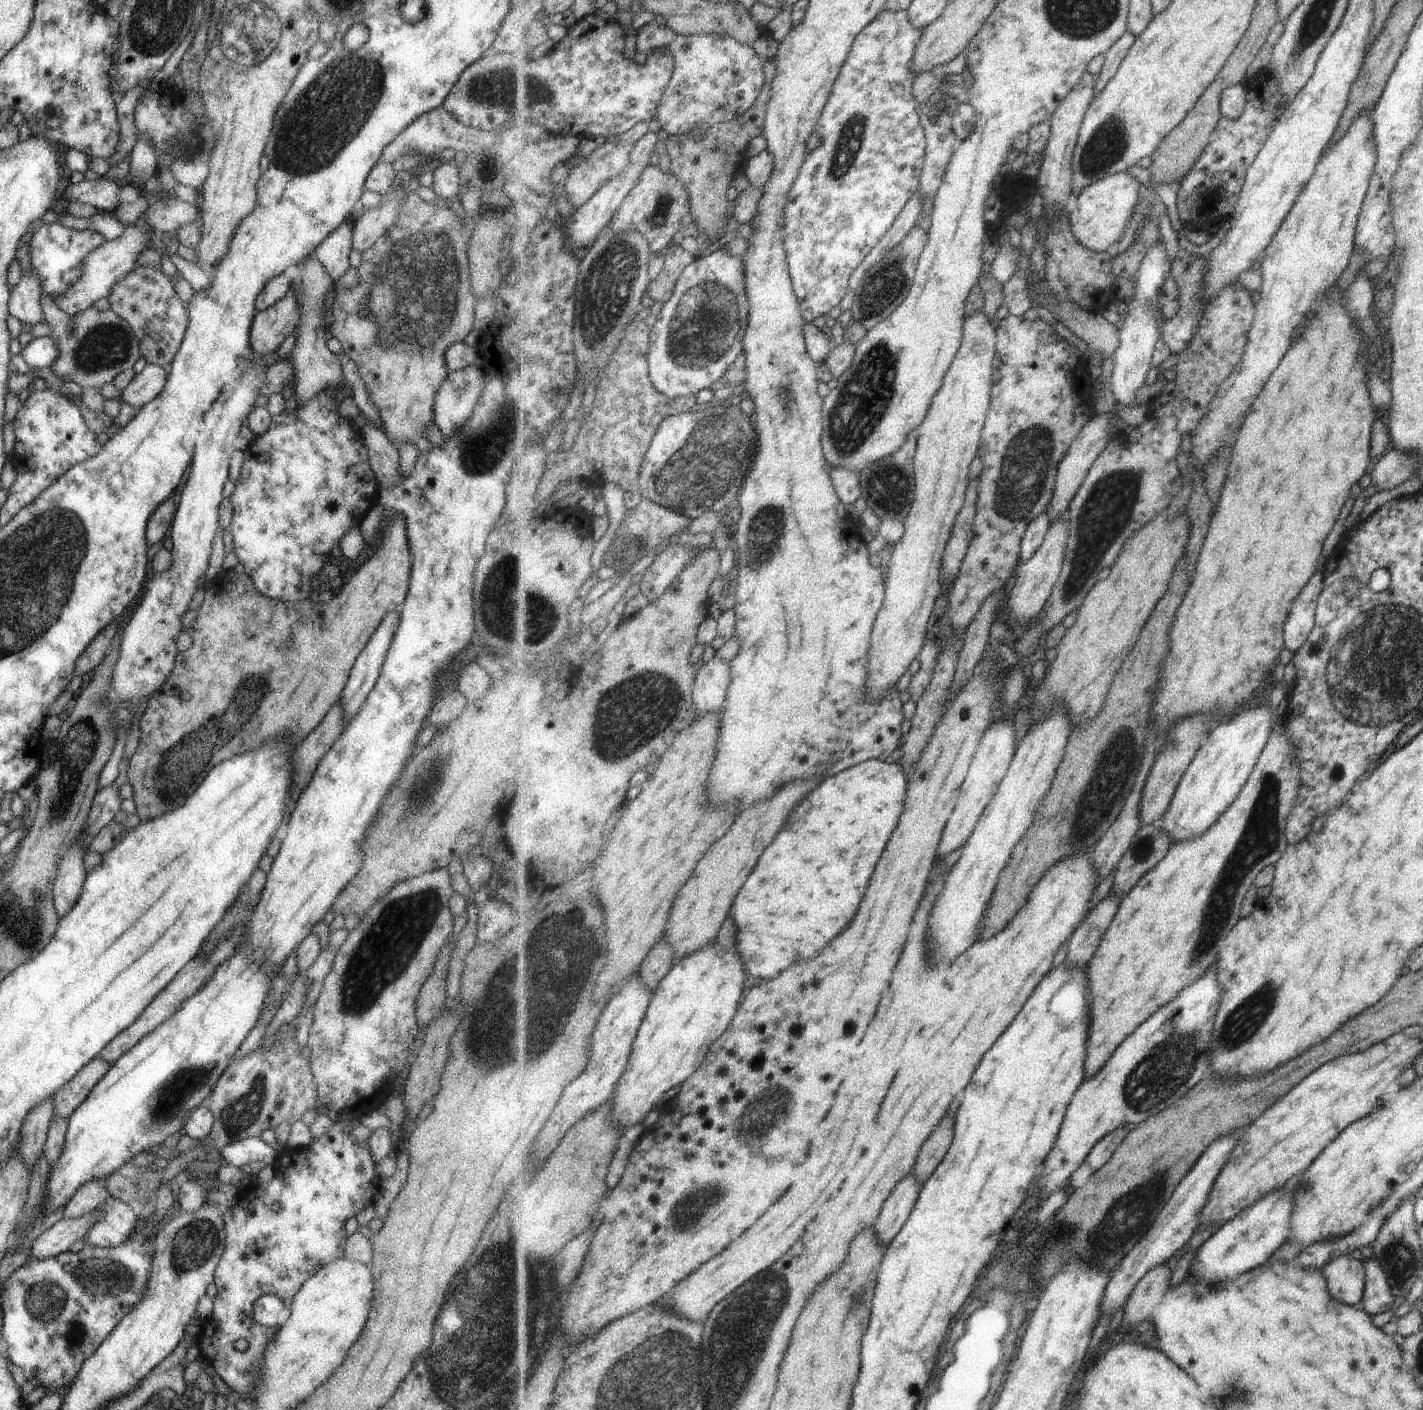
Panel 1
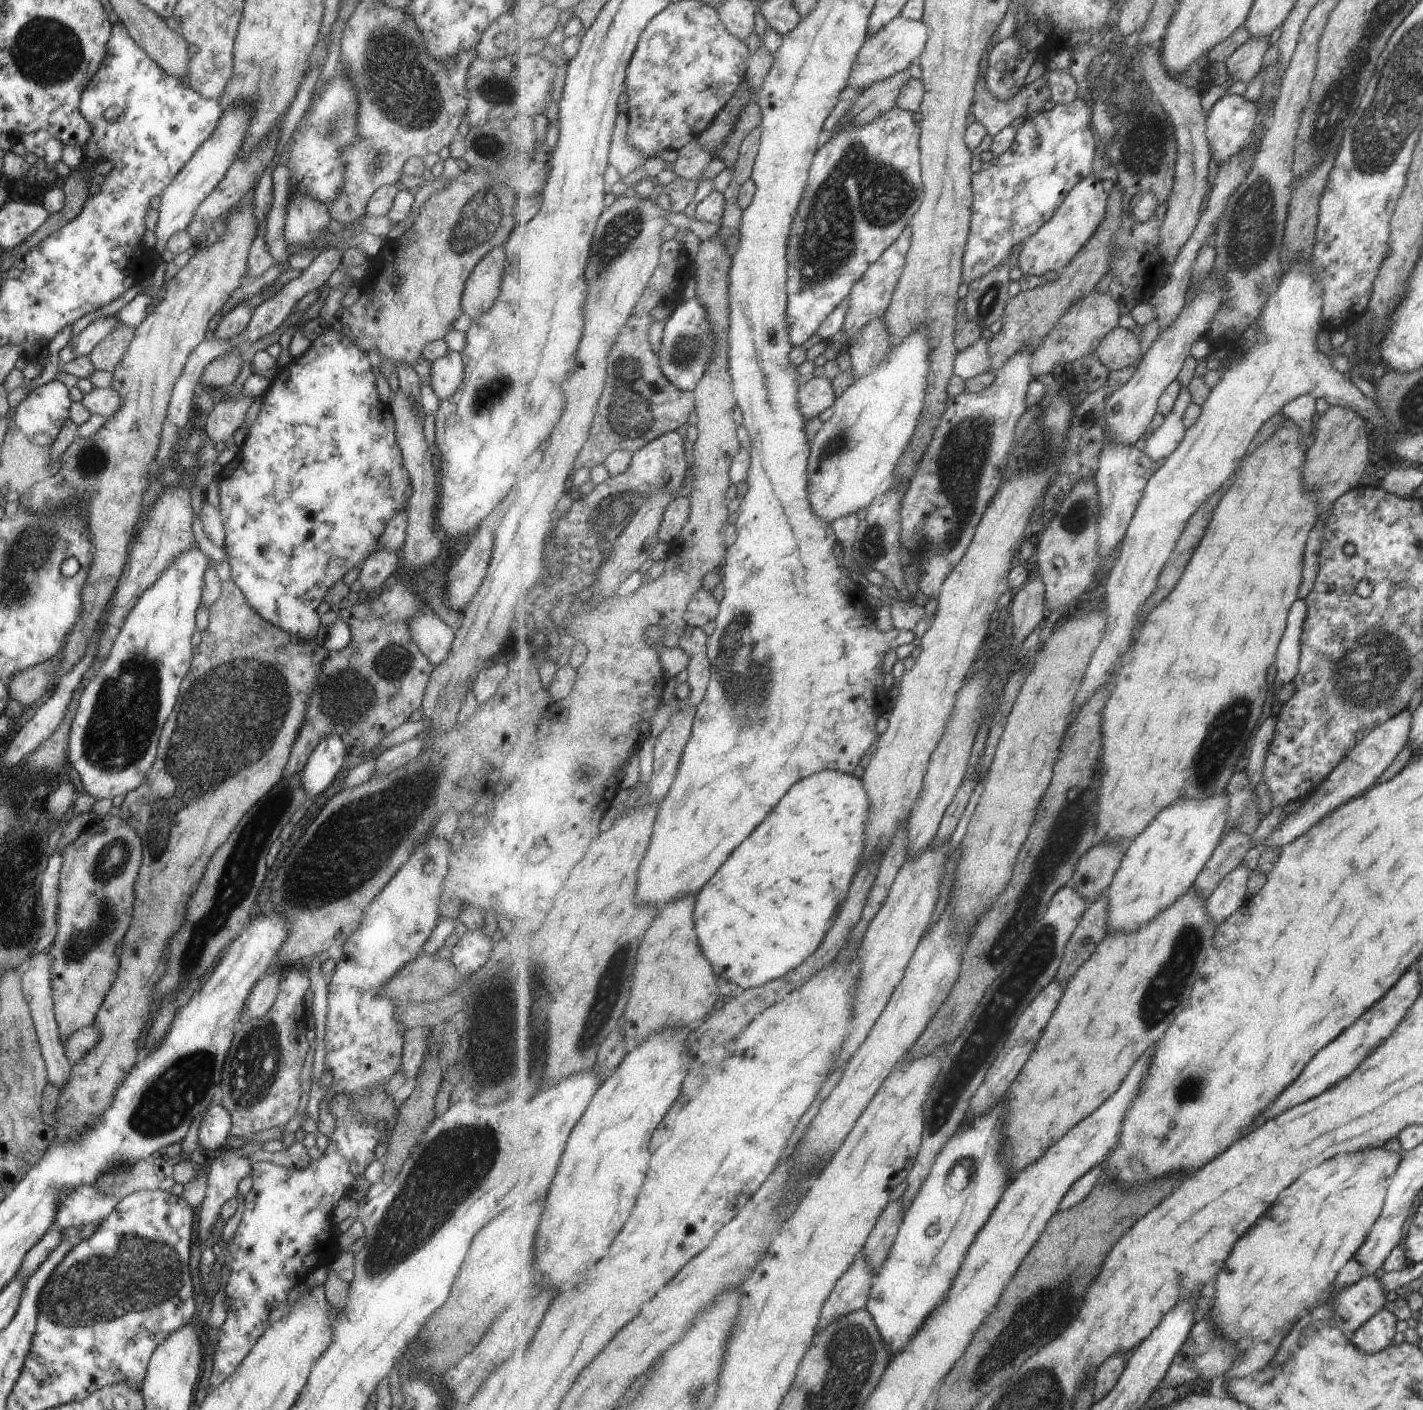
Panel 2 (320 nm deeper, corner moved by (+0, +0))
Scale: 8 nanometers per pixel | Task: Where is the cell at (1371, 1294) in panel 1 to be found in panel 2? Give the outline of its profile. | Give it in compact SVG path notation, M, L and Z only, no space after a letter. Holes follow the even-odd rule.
M1384 1308L1349 1336L1360 1351L1372 1355L1393 1344L1395 1317Z

